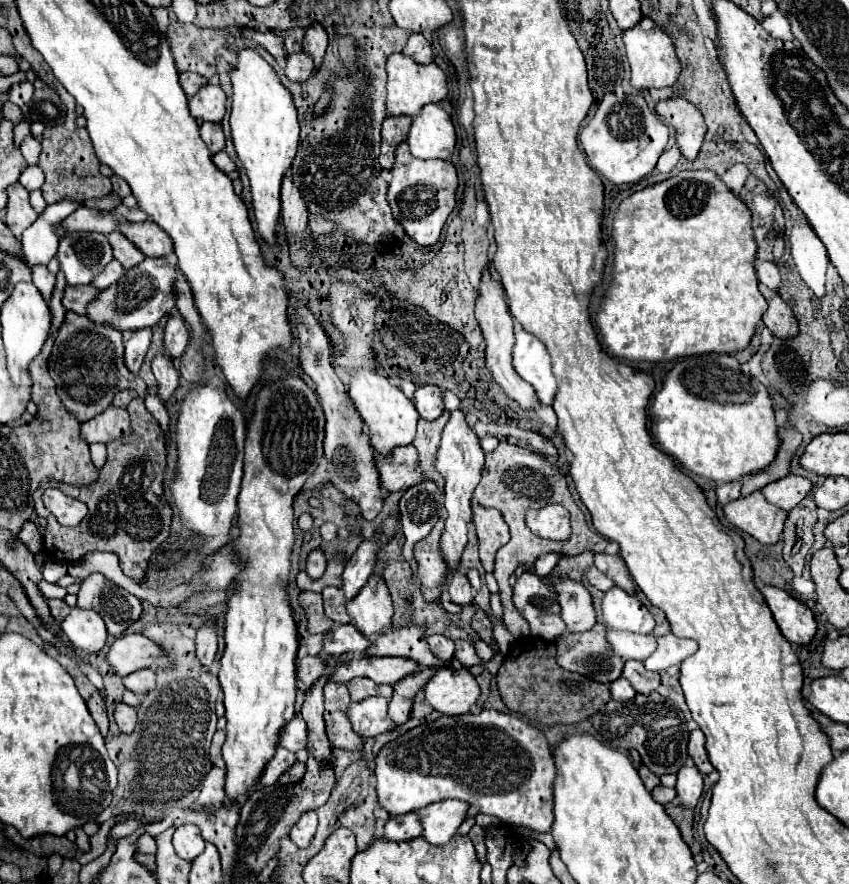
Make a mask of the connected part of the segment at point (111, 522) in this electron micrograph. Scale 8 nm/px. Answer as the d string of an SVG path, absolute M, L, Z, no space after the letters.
M135 397L127 405L131 417L131 439L121 443L107 443L107 463L99 471L99 479L95 485L77 489L71 485L59 485L59 489L89 507L89 515L77 527L63 527L55 521L55 517L43 507L41 495L43 491L57 481L47 481L39 485L33 493L35 513L47 519L43 549L49 559L55 561L77 561L87 551L111 551L119 557L121 569L125 575L141 581L143 571L151 553L169 537L171 525L171 509L163 499L163 465L165 465L165 433L159 427L157 419L145 409L143 399Z

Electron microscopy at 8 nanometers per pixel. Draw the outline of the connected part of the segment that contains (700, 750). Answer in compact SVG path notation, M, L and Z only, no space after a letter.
M701 729L691 731L691 737L689 737L689 755L695 761L695 767L699 769L701 775L709 775L713 771L713 765L709 763L707 753L705 753L705 735L703 735Z

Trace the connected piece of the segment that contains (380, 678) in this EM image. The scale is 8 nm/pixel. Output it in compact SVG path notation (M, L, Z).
M329 657L327 663L337 683L347 683L353 677L367 677L379 685L395 685L421 671L419 663L407 657L359 657L349 663L339 663L335 657Z

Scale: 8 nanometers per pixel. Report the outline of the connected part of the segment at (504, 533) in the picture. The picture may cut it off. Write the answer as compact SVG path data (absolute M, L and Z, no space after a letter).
M475 501L471 503L471 507L473 507L473 521L479 539L479 557L483 569L493 571L497 549L509 541L509 527L497 509L483 509L483 505L475 505Z

